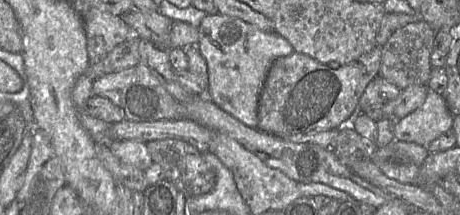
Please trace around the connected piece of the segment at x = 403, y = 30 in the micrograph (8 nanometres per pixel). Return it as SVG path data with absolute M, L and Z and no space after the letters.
M419 19L397 29L383 46L378 76L398 87L401 91L412 85L428 85L431 53L434 46L435 30Z

